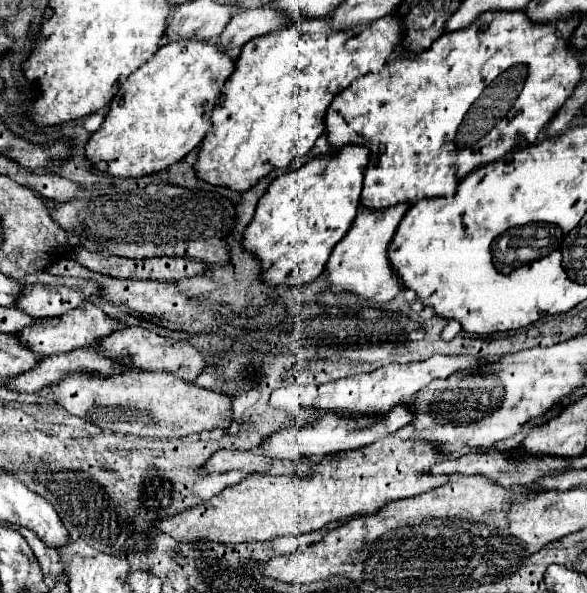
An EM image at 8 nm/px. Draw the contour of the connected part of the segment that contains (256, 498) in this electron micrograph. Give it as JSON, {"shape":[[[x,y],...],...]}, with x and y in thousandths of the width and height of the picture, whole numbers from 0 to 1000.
{"shape":[[[673,735],[646,739],[639,749],[618,752],[605,759],[605,766],[591,762],[591,779],[571,793],[571,786],[537,786],[526,799],[486,799],[486,803],[448,803],[428,799],[414,806],[407,816],[380,823],[359,843],[322,857],[308,867],[288,870],[267,880],[267,890],[302,914],[376,914],[376,917],[407,917],[407,914],[434,914],[434,911],[465,911],[472,904],[509,904],[520,897],[533,897],[554,890],[564,880],[601,874],[605,867],[635,867],[652,853],[652,847],[666,847],[673,840],[697,840],[707,833],[721,833],[721,826],[738,826],[748,820],[748,806],[721,799],[731,786],[744,782],[751,766],[734,759],[727,749],[714,742],[680,742]]]}

